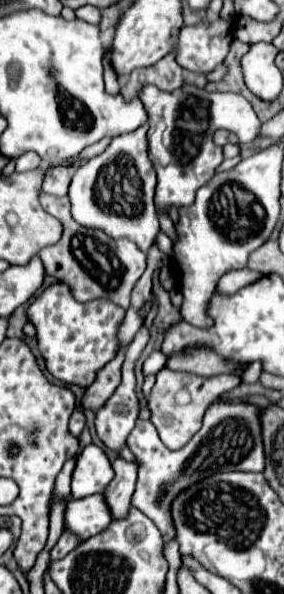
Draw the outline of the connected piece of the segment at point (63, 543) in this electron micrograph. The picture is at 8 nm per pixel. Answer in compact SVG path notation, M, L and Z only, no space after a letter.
M63 531L63 539L59 539L59 543L51 551L51 561L65 557L73 549L73 545L77 545L77 543L81 543L81 541L77 541L77 537L69 537L69 533Z

